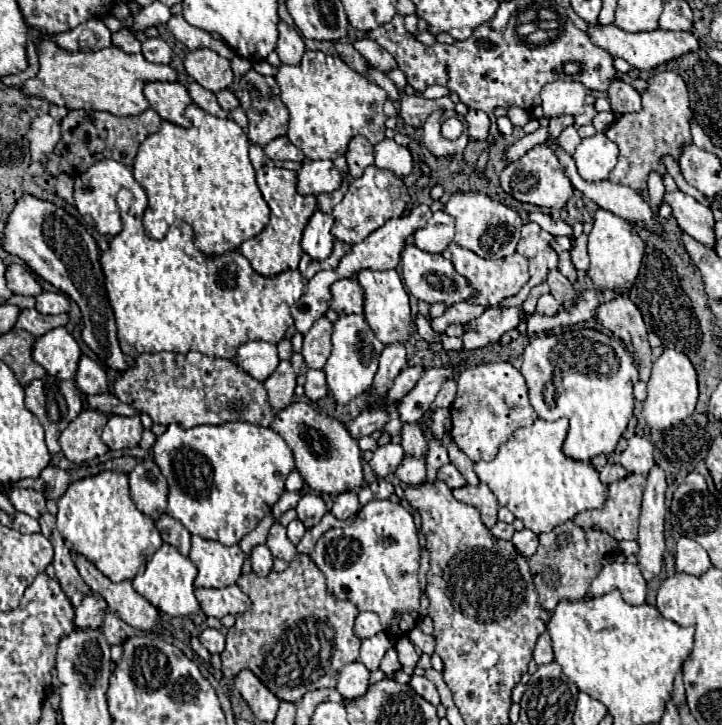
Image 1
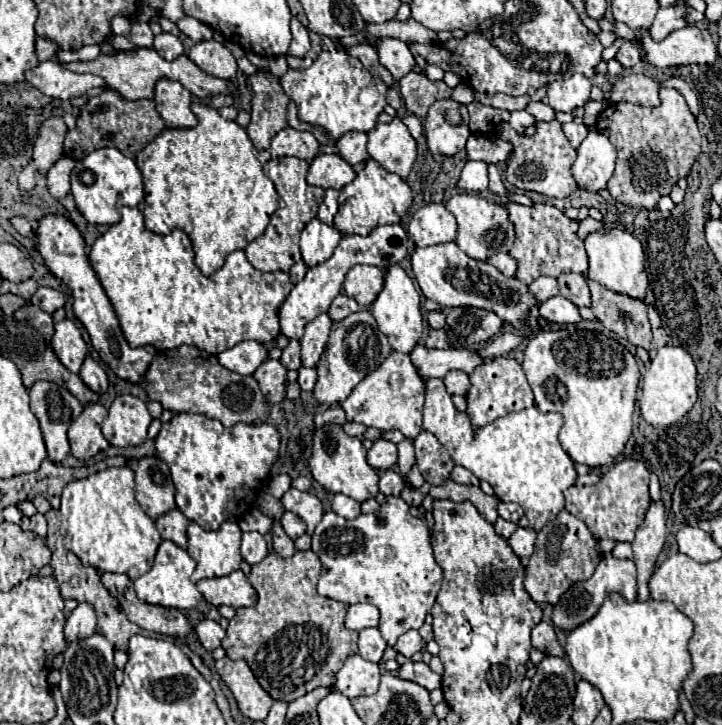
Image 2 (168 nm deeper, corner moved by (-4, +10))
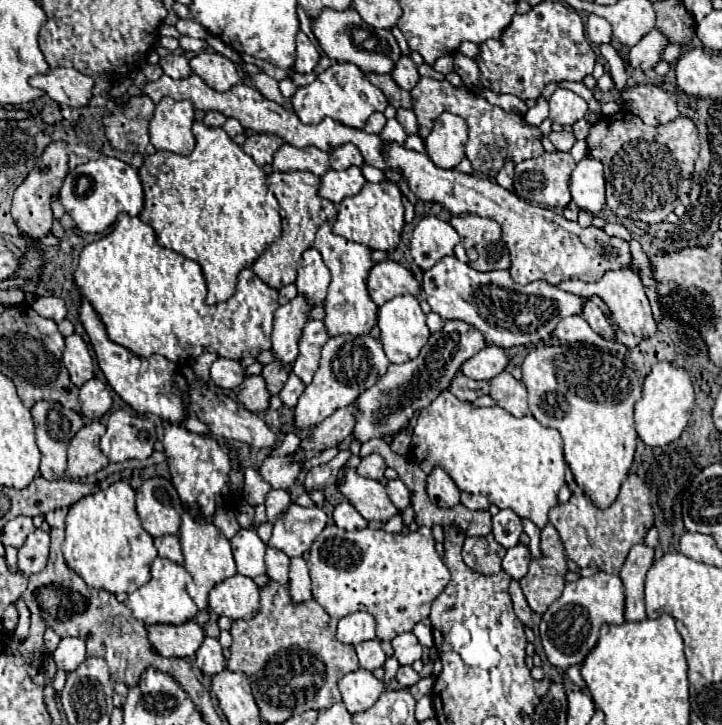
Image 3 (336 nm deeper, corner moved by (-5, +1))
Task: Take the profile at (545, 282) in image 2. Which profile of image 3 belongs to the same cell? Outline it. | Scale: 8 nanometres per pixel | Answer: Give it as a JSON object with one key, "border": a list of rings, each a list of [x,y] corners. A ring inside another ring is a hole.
{"border":[[[623,265],[621,269],[617,271],[607,271],[597,283],[583,283],[583,281],[569,281],[569,283],[563,283],[563,285],[557,285],[559,289],[567,291],[567,293],[573,293],[573,295],[579,295],[579,297],[591,297],[591,295],[599,295],[605,305],[609,307],[613,319],[615,319],[615,325],[623,331],[623,333],[631,333],[631,335],[637,335],[637,337],[651,337],[655,331],[657,331],[657,325],[653,321],[653,315],[651,315],[651,307],[649,307],[649,301],[645,297],[645,291],[643,291],[643,285],[641,285],[641,277],[639,273],[635,271],[635,267],[631,265]]]}

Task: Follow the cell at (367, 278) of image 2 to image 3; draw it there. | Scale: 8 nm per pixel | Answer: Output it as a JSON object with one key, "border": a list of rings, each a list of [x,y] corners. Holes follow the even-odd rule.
{"border":[[[385,261],[377,263],[369,277],[367,277],[367,291],[369,297],[377,307],[387,303],[389,299],[397,295],[417,295],[419,293],[419,281],[413,277],[409,269],[395,261]]]}

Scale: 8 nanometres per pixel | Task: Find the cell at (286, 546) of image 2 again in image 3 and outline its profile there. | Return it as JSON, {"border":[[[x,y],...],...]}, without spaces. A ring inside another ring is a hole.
{"border":[[[267,547],[267,555],[265,555],[265,563],[267,563],[267,577],[277,581],[277,583],[287,583],[289,579],[289,557],[275,547]]]}

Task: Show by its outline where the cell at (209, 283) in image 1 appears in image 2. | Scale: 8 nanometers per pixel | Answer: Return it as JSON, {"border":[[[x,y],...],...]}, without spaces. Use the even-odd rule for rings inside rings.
{"border":[[[137,207],[120,208],[120,216],[122,220],[110,226],[110,230],[96,238],[96,242],[90,246],[88,260],[112,302],[124,338],[132,348],[150,344],[158,350],[172,350],[180,344],[188,344],[208,354],[218,354],[244,340],[256,340],[264,344],[272,342],[280,334],[278,310],[292,290],[288,272],[264,274],[246,260],[242,250],[236,250],[226,258],[224,266],[216,274],[206,278],[194,264],[192,242],[182,230],[174,230],[168,236],[150,232],[144,226],[144,216]]]}

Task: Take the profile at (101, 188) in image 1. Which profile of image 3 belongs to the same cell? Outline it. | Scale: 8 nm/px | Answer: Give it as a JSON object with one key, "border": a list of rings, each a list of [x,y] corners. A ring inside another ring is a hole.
{"border":[[[101,157],[77,165],[71,173],[67,173],[59,197],[75,225],[85,233],[103,233],[117,221],[119,213],[133,217],[143,209],[143,187],[137,169],[117,157]]]}

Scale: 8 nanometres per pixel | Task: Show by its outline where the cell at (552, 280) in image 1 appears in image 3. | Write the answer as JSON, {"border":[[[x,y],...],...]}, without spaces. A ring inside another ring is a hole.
{"border":[[[585,299],[583,301],[583,311],[581,311],[581,317],[591,325],[591,329],[595,333],[599,333],[601,337],[607,337],[607,339],[615,339],[615,331],[609,327],[603,311],[591,301],[591,299]]]}

